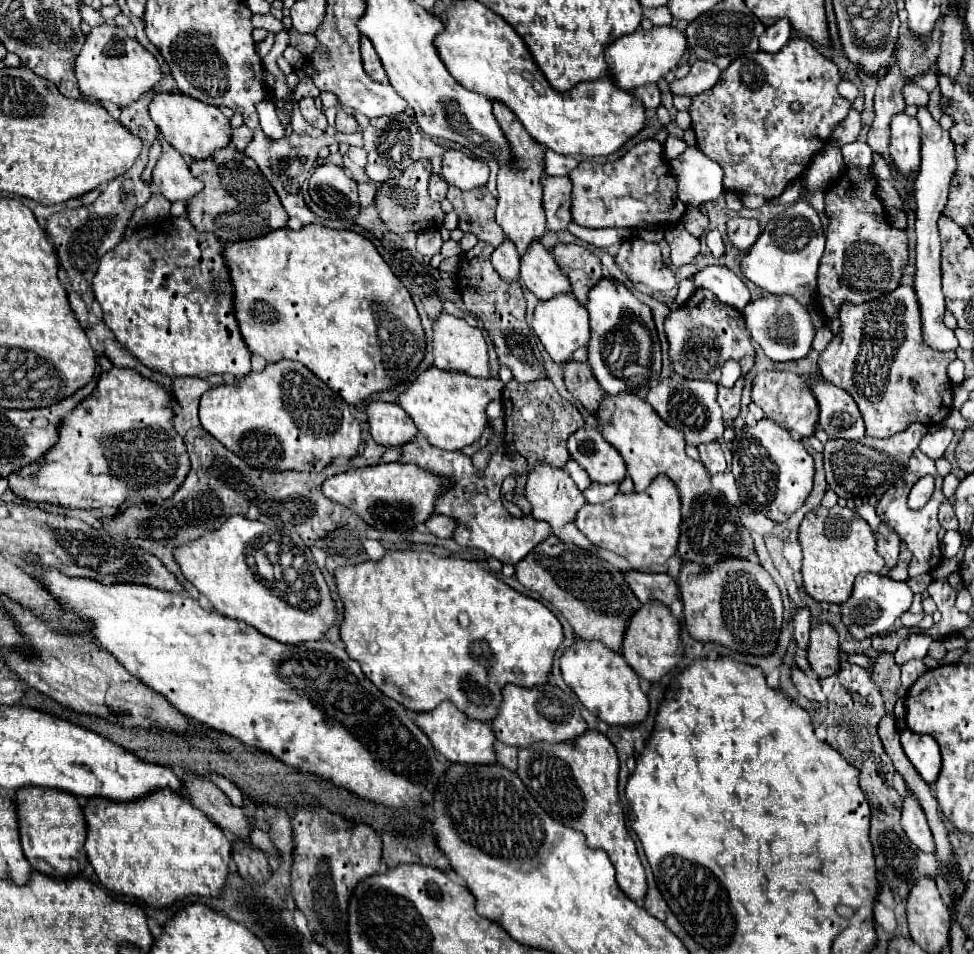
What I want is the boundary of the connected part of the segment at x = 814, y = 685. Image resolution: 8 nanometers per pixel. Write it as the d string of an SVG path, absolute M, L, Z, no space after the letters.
M792 668L792 680L794 680L794 684L796 684L796 688L798 688L798 692L802 696L806 696L812 702L826 704L826 694L822 692L822 686L820 686L820 682L818 682L816 676L812 676L812 674L806 676L798 668Z

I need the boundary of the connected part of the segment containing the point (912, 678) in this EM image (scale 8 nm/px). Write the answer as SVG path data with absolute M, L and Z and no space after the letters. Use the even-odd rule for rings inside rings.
M910 660L902 666L902 686L904 690L908 690L922 674L926 672L926 666L922 660Z

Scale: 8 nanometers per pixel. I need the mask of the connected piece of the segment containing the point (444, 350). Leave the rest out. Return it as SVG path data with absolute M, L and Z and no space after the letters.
M446 312L434 322L434 364L446 372L462 372L474 378L492 378L488 366L488 346L482 332Z

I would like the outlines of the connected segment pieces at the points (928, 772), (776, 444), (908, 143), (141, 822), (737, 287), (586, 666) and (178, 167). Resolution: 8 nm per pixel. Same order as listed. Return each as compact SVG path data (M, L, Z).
M904 728L900 732L900 744L902 744L906 756L910 758L910 762L914 764L914 768L918 770L918 774L928 784L932 784L942 768L940 748L938 748L938 742L934 740L934 736L916 734L916 732L910 732L908 728Z
M764 418L756 426L746 426L736 432L732 442L732 474L742 502L774 522L784 522L810 496L810 488L814 486L814 460L804 444L794 440L786 428Z
M904 112L890 122L890 158L898 174L910 176L920 168L920 124Z
M160 790L128 804L118 804L104 798L88 798L84 804L84 814L88 822L88 860L106 890L138 898L150 908L158 910L170 908L174 902L184 900L186 896L218 898L222 894L226 876L230 872L228 866L232 860L232 840L222 828L212 824L202 810L194 808L186 796L178 796L172 790Z
M722 264L704 266L694 276L694 284L696 284L696 288L712 290L720 302L724 302L732 308L738 308L740 312L750 302L750 290L746 288L746 284L730 268L726 268Z
M576 638L560 658L560 670L566 684L574 690L578 700L600 720L610 726L632 726L646 720L650 702L640 688L640 678L626 664L620 652L606 648L602 642L588 642Z
M170 148L168 152L162 152L154 168L152 182L156 190L162 192L170 202L176 202L176 200L188 202L204 188L204 184L192 176L190 164L174 148Z

